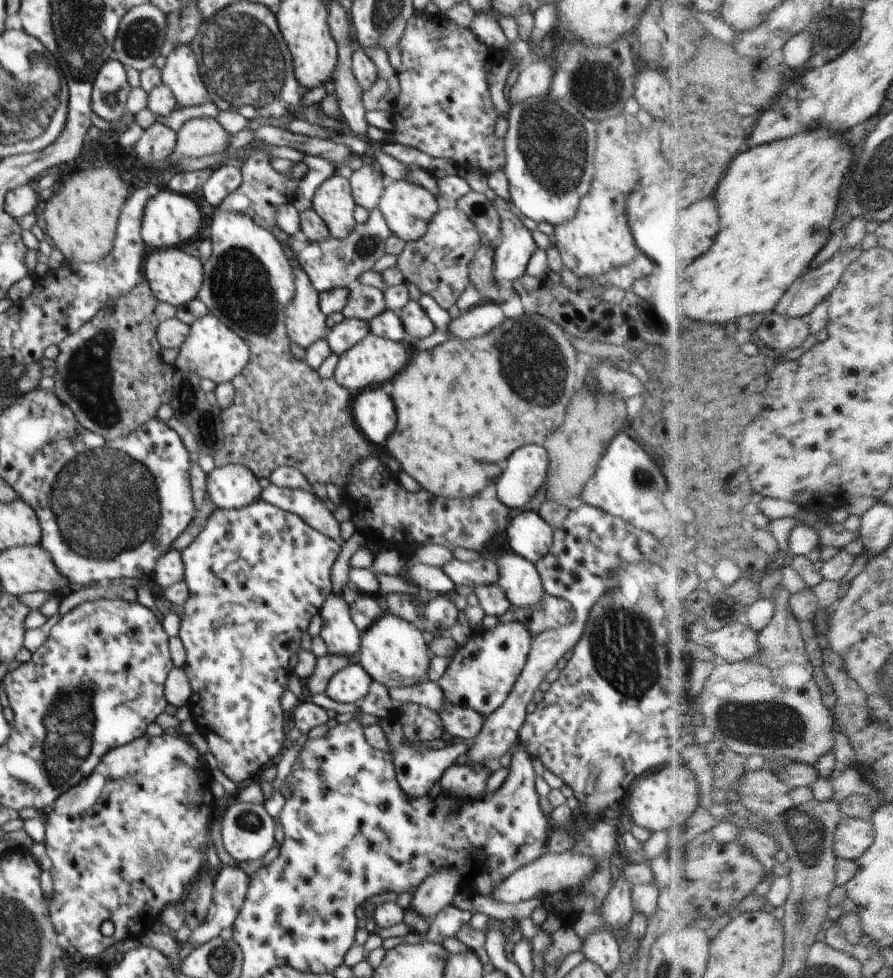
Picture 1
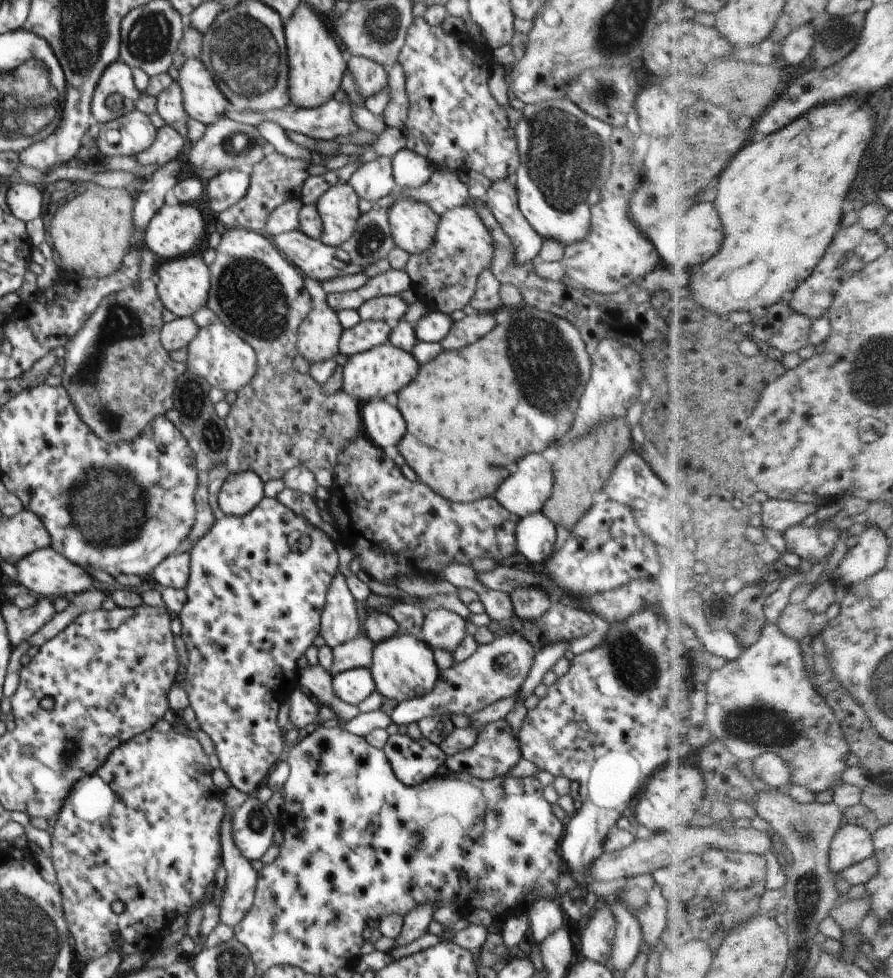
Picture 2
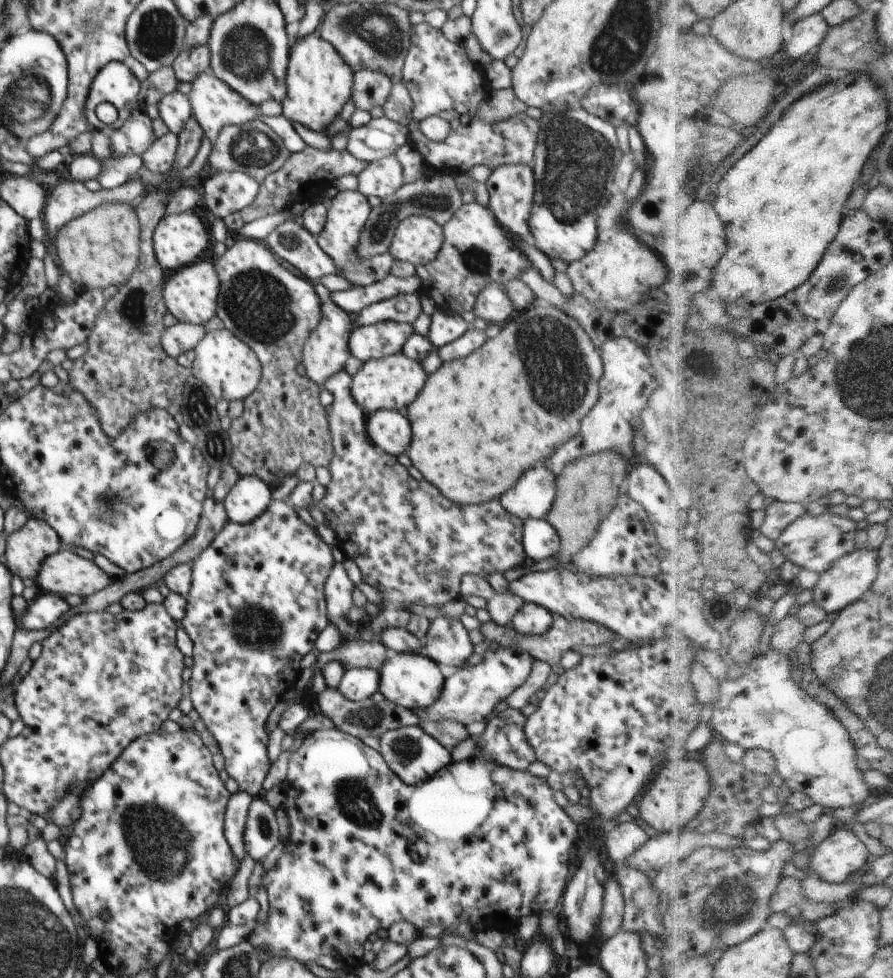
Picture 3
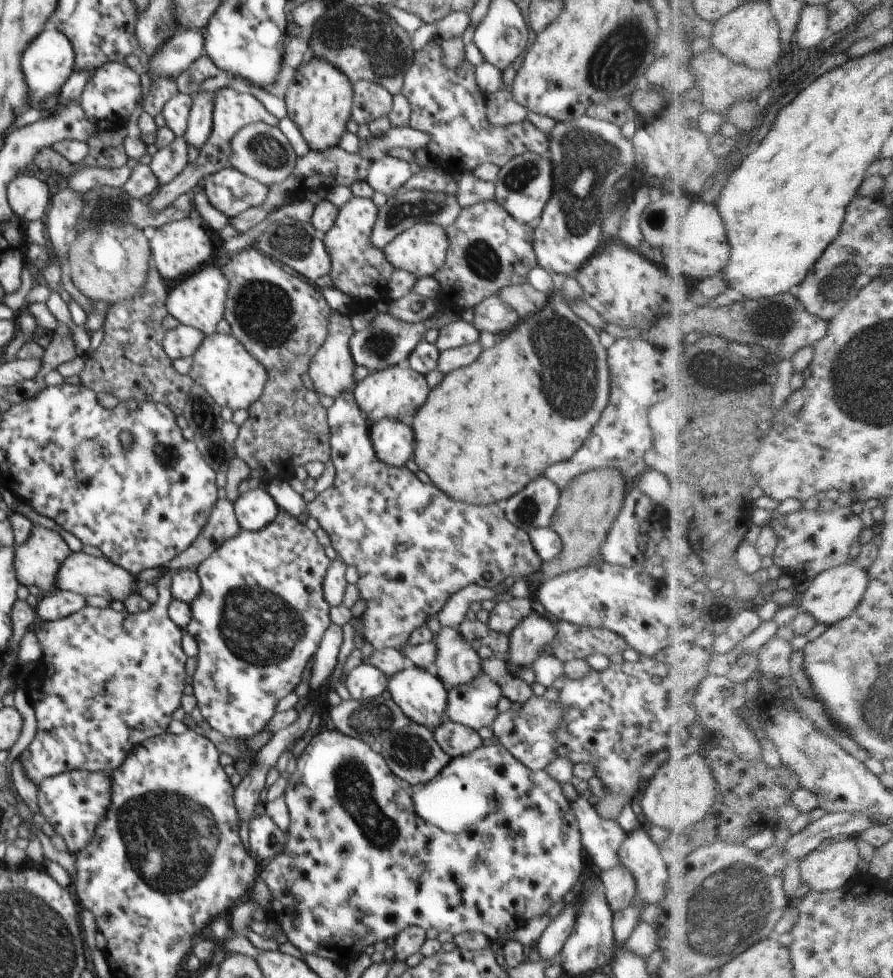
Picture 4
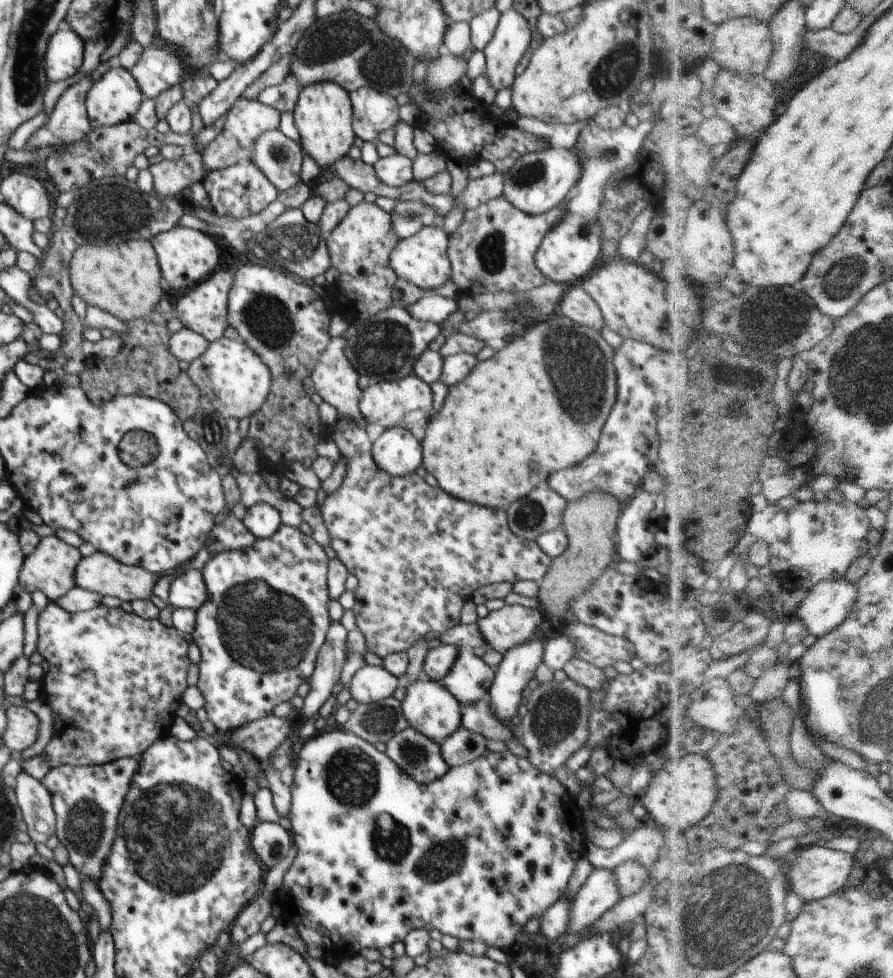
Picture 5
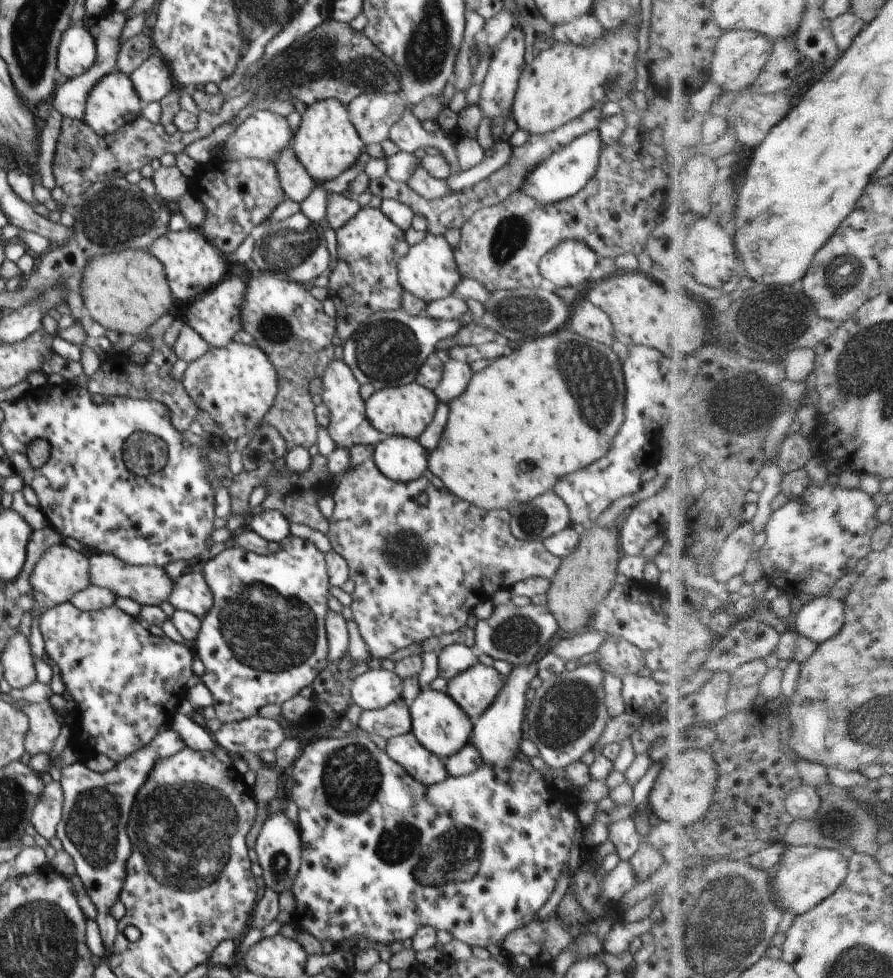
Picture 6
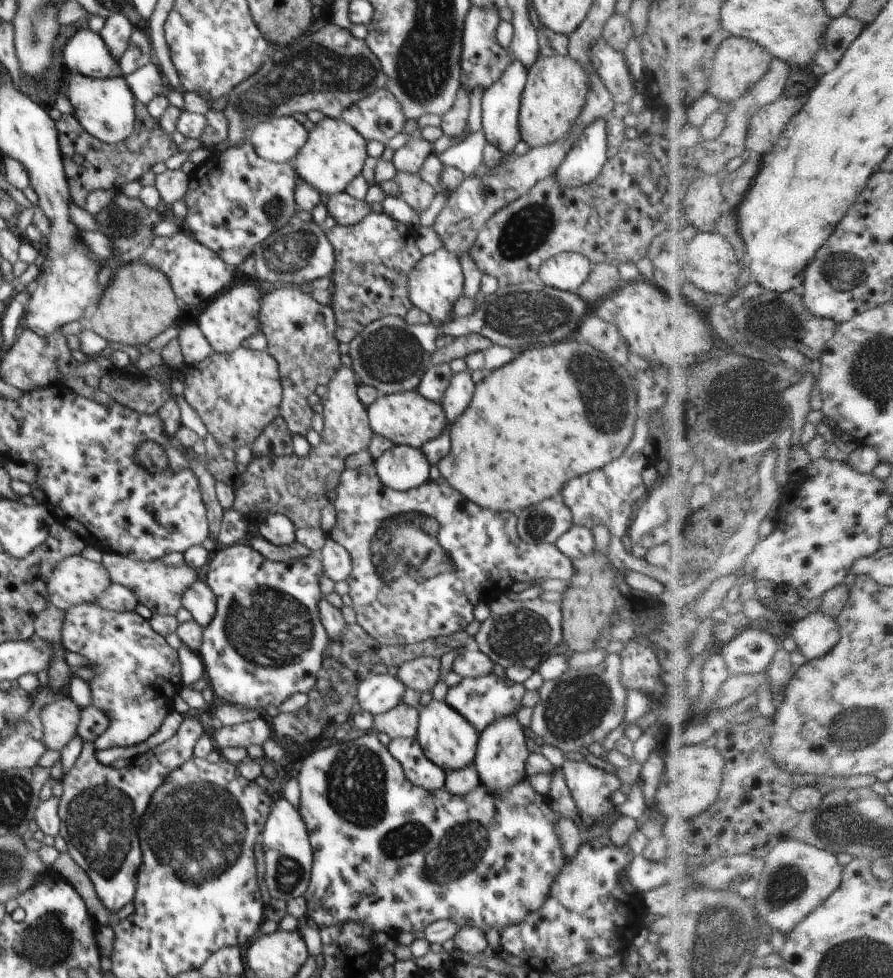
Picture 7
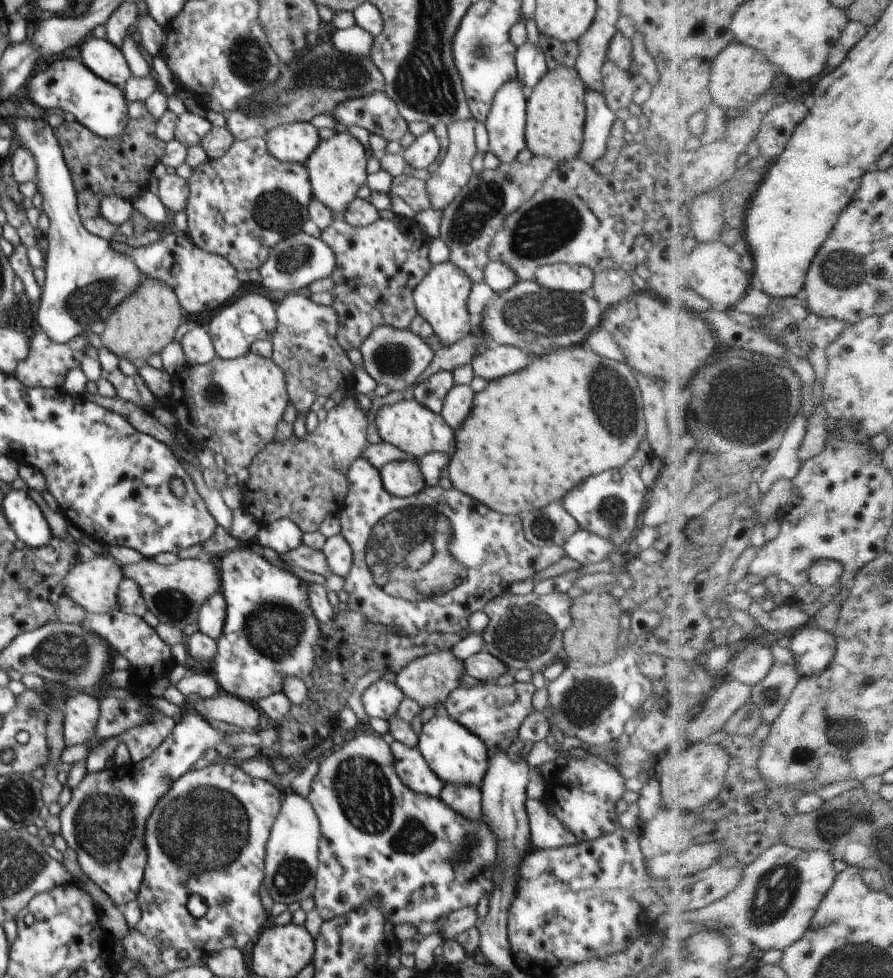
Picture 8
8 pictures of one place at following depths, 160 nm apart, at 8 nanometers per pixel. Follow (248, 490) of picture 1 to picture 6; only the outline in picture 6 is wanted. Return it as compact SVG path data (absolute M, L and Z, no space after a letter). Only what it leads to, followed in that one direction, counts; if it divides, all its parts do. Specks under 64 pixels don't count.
M275 509L264 510L261 514L250 514L246 527L269 542L282 543L291 535L288 520Z

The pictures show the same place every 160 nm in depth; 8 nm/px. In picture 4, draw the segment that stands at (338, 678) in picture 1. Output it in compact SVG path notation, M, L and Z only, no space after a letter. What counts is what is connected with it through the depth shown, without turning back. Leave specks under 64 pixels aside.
M362 663L354 668L346 678L345 688L351 699L369 700L381 696L388 687L388 677L372 664Z

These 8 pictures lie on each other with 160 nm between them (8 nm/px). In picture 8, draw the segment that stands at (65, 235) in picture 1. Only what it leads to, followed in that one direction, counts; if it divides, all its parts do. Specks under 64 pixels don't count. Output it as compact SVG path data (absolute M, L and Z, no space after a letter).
M145 278L142 284L120 303L108 317L101 342L118 358L144 360L152 354L160 354L170 342L178 326L184 321L184 312L173 288L156 279Z

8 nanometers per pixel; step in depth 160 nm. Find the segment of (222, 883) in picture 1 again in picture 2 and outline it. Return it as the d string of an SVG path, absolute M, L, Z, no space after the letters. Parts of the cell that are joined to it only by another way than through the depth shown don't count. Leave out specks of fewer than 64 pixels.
M232 816L223 817L220 828L222 862L226 870L224 891L218 893L216 899L219 908L220 924L234 927L242 921L252 908L258 873L252 868L250 861L238 852L232 840Z

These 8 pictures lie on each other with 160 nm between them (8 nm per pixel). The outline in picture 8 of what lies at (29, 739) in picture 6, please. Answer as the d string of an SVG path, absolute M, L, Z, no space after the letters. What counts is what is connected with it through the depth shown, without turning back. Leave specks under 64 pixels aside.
M75 693L65 700L63 735L65 746L86 744L96 734L101 713L101 699L96 694Z

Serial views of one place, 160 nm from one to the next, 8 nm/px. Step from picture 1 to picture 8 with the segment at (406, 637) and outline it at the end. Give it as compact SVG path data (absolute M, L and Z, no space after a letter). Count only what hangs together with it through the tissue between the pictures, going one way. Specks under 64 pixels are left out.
M444 711L423 724L417 749L422 753L430 770L444 784L480 786L488 768L490 750L473 732L452 720Z

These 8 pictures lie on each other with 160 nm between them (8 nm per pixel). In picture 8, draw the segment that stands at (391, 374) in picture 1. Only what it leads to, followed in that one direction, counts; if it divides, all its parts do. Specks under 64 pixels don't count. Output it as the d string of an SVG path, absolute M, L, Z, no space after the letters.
M416 399L384 405L376 415L376 426L381 439L412 455L416 460L428 453L453 455L456 448L455 432L446 424L441 414L422 406Z

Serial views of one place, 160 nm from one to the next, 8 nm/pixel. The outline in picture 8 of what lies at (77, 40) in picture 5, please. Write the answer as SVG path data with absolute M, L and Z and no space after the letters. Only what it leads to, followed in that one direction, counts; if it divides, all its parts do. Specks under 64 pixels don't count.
M94 36L80 46L81 60L94 74L121 89L133 76L126 57L111 42Z

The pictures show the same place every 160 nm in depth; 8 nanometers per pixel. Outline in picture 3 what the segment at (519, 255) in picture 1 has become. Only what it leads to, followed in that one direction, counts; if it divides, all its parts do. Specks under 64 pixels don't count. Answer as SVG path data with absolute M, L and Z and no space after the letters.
M504 164L504 166L500 166L492 172L486 186L488 186L488 193L490 193L490 205L488 208L494 218L507 231L519 236L529 245L532 244L533 237L528 226L536 187L532 167L528 164Z

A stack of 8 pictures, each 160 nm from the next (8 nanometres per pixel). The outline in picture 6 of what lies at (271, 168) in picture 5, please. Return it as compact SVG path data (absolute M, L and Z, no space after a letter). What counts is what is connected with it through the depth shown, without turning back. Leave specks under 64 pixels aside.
M286 146L282 152L278 152L278 158L274 158L272 164L278 172L278 182L285 197L297 203L304 202L316 185L306 168L298 161L292 146Z

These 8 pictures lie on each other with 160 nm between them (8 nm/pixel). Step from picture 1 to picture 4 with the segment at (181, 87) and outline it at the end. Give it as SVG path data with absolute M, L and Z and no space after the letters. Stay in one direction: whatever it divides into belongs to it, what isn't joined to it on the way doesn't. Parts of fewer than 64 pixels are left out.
M221 88L220 90L215 90L212 94L214 94L214 102L212 102L212 104L214 104L214 106L212 106L212 133L206 144L200 149L200 156L198 156L194 166L180 172L180 174L171 182L168 182L168 184L160 185L157 192L145 201L146 210L160 212L160 210L168 208L178 196L200 188L206 176L230 167L230 140L234 138L234 134L236 134L238 130L258 122L268 124L269 126L278 126L279 124L278 118L272 116L272 114L262 106L262 102L259 102L252 96L251 92L240 93L229 88Z

